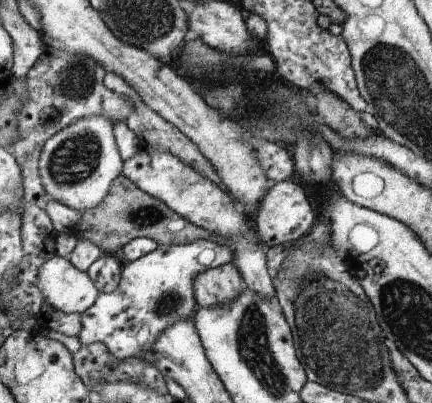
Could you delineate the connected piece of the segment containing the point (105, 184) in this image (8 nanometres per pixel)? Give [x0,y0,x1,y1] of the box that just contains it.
[38,115,124,213]

